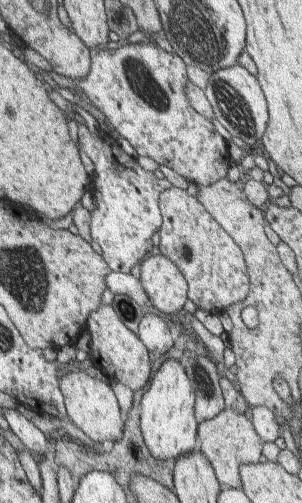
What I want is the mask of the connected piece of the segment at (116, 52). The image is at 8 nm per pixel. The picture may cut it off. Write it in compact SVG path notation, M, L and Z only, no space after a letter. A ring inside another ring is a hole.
M150 42L110 44L93 51L88 76L72 83L72 87L84 94L102 112L114 130L132 145L139 156L148 156L158 164L170 166L188 183L193 182L202 188L225 178L232 161L226 140L215 130L214 124L200 115L186 98L186 84L189 80L186 65L180 56L168 54Z

